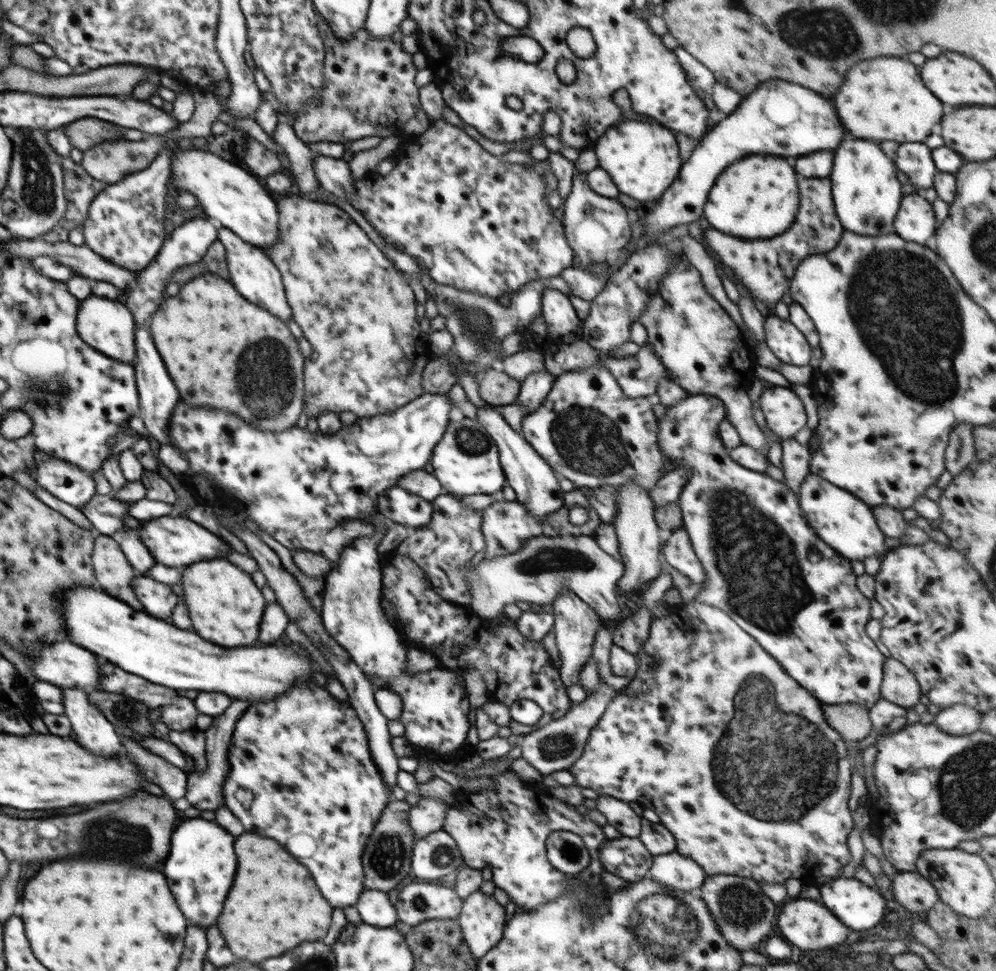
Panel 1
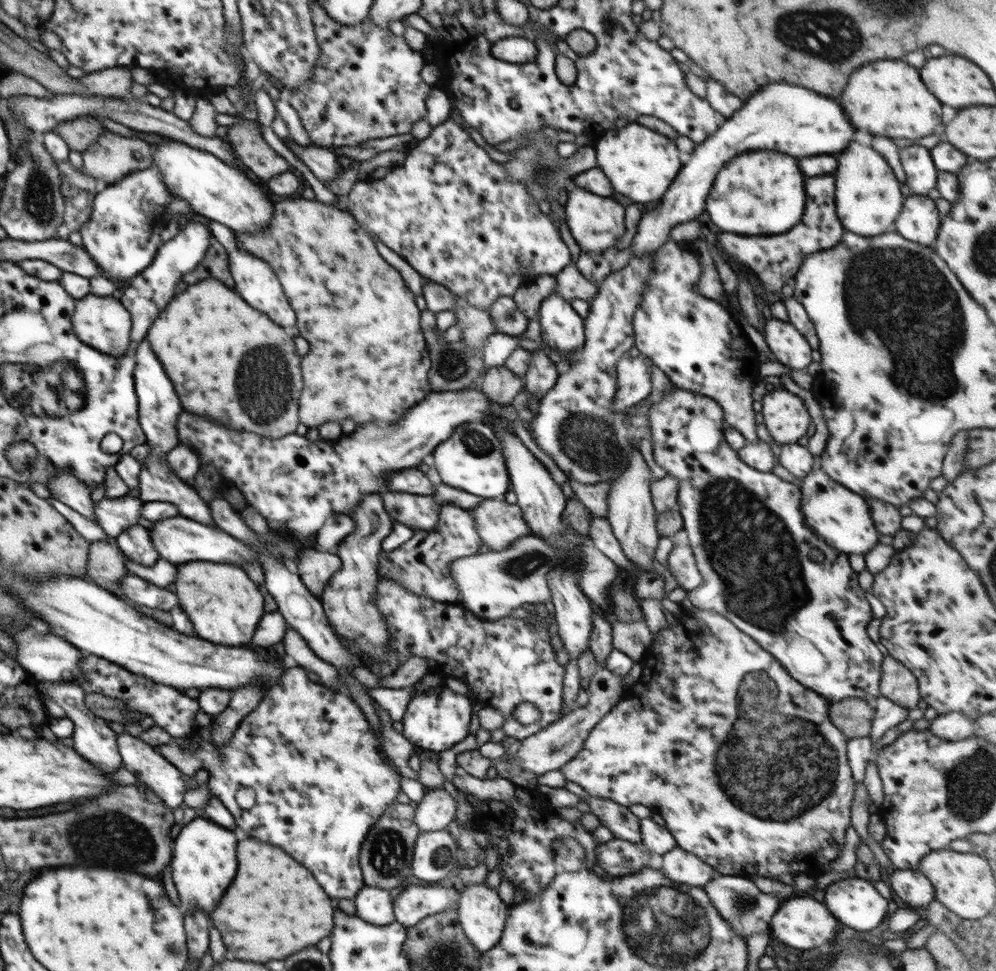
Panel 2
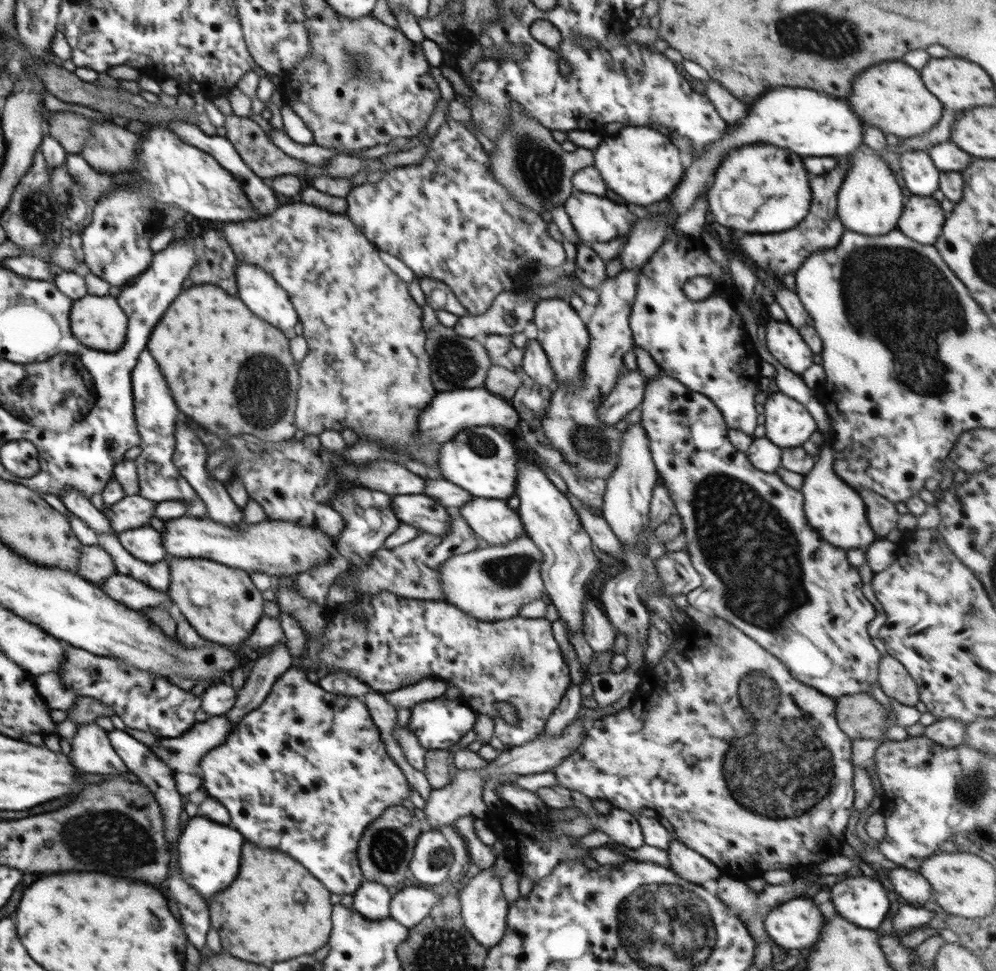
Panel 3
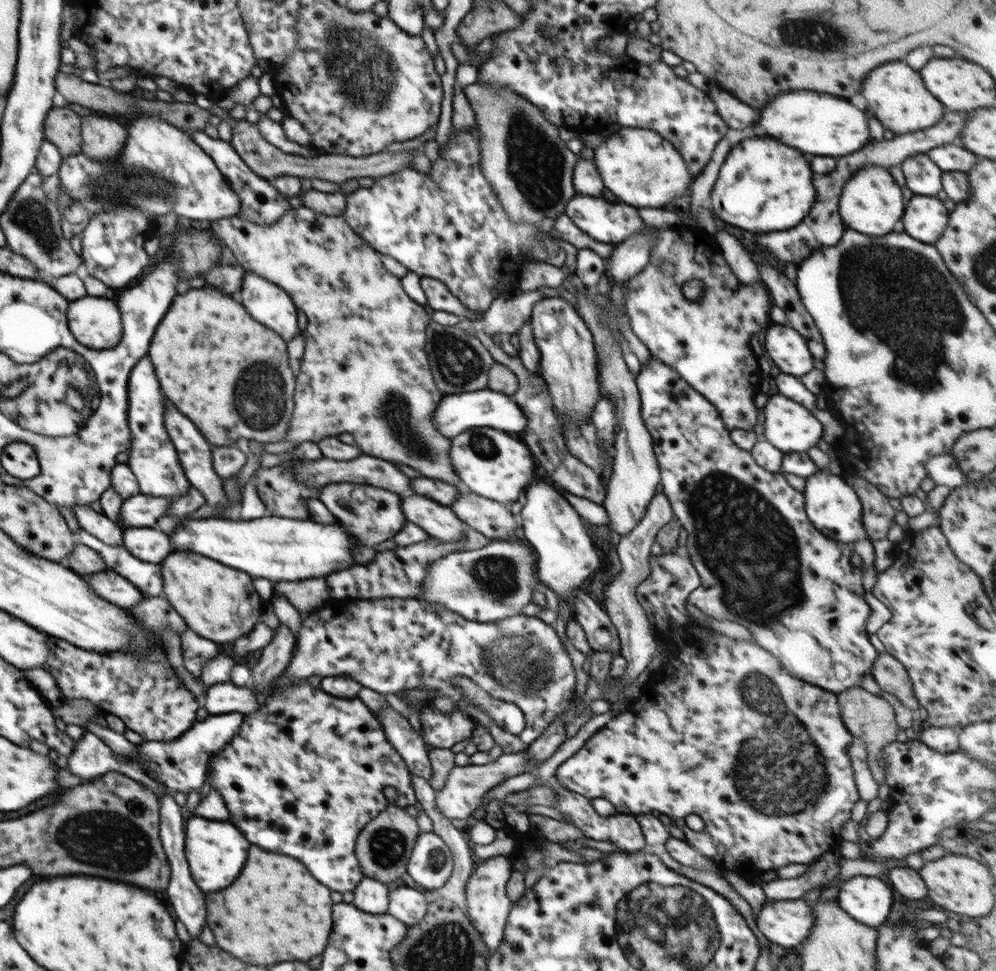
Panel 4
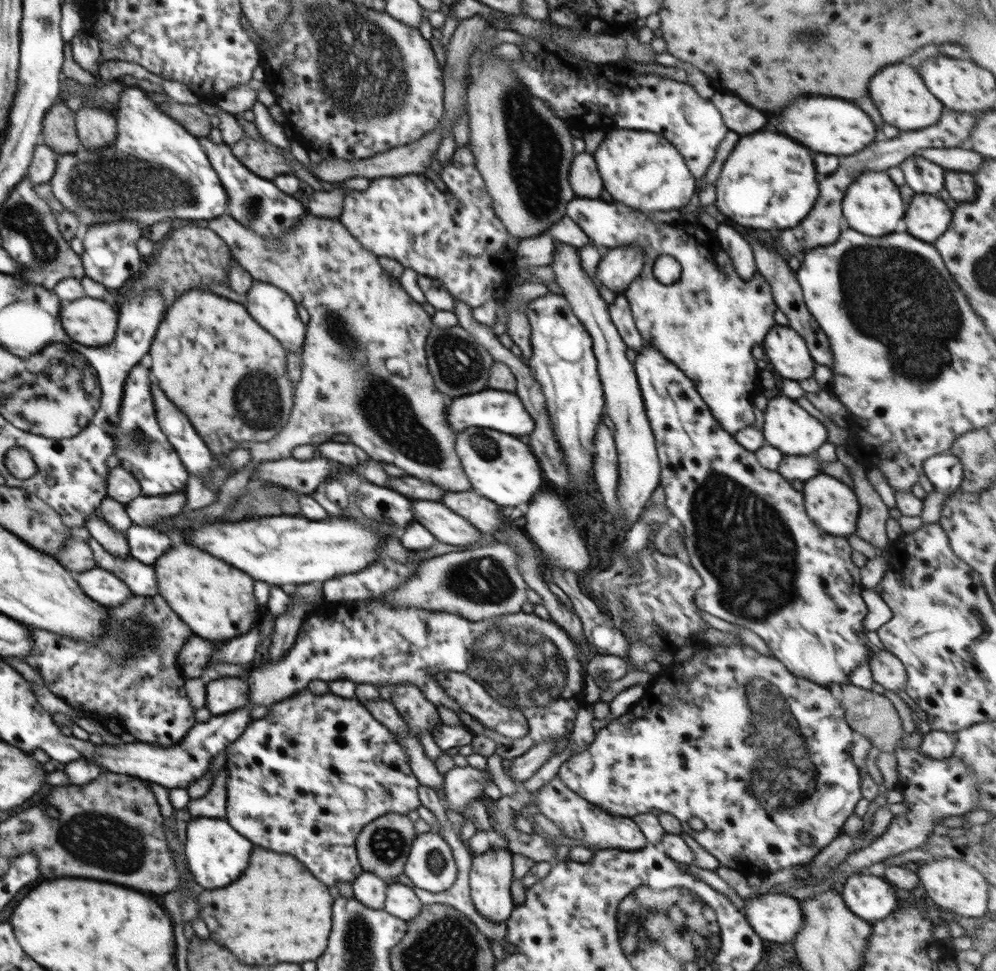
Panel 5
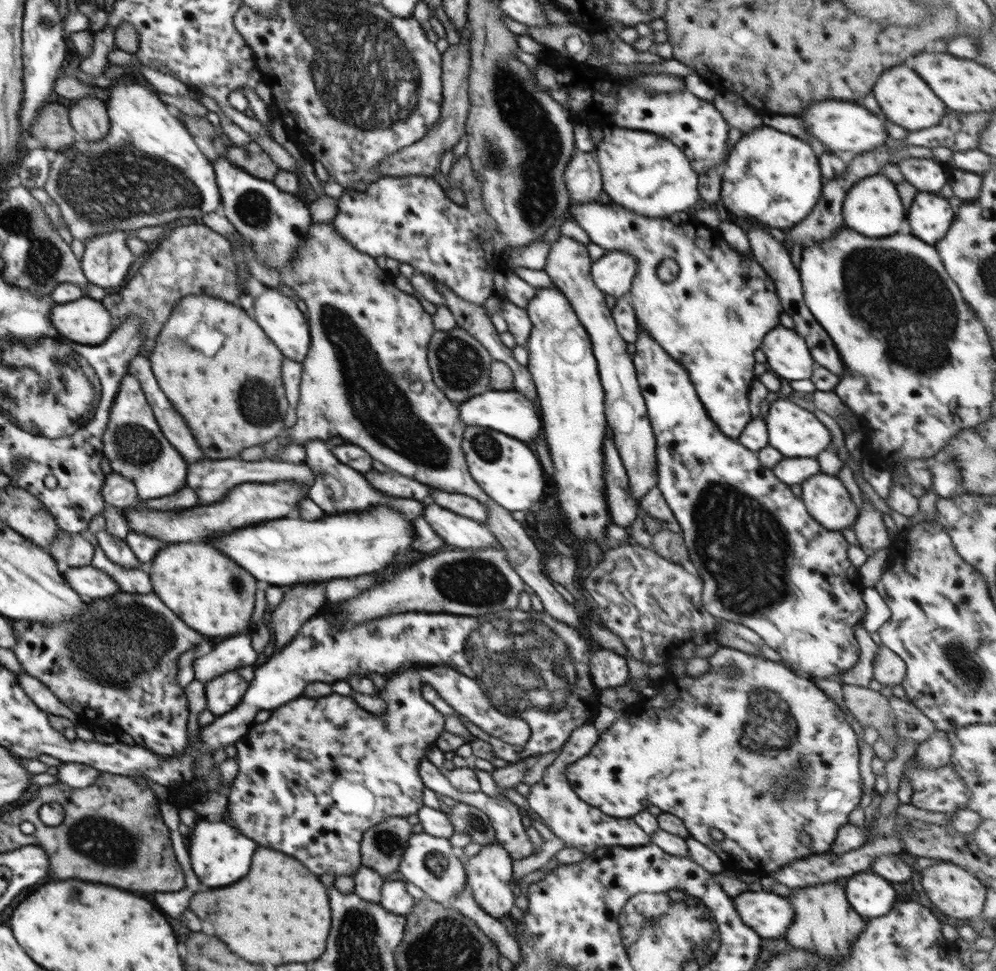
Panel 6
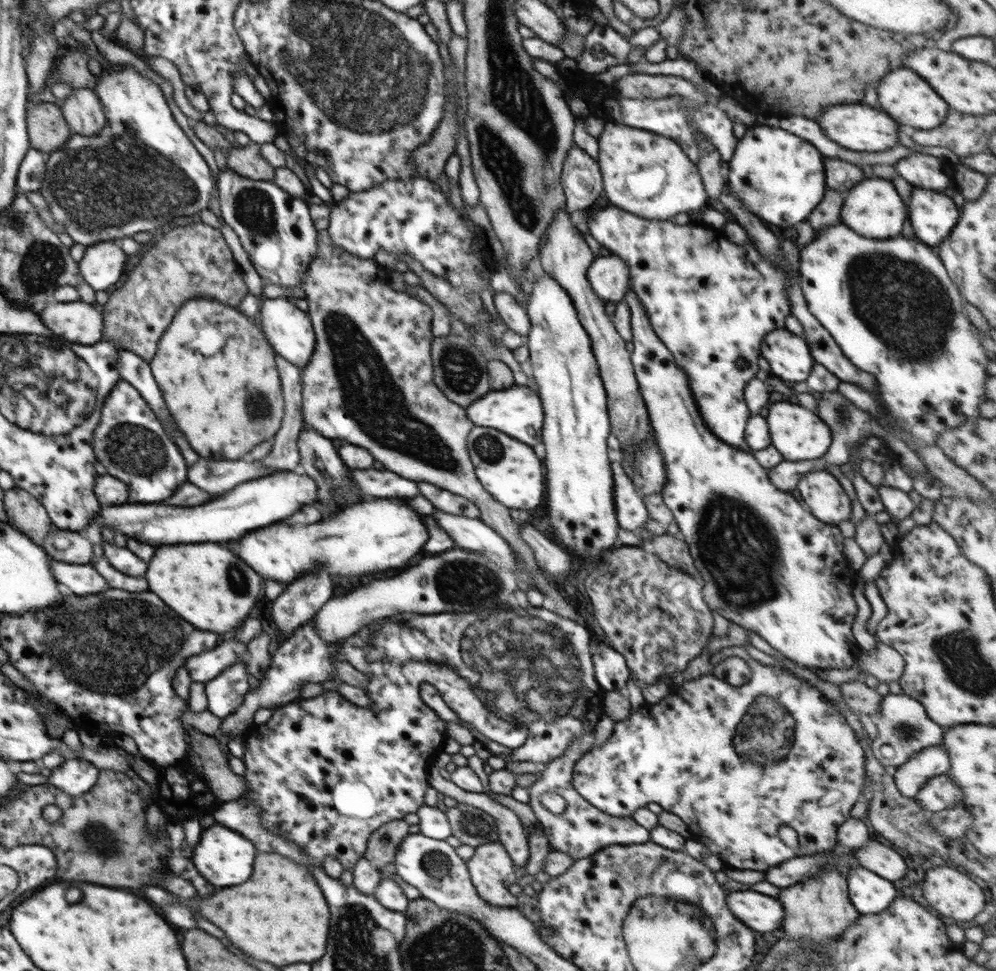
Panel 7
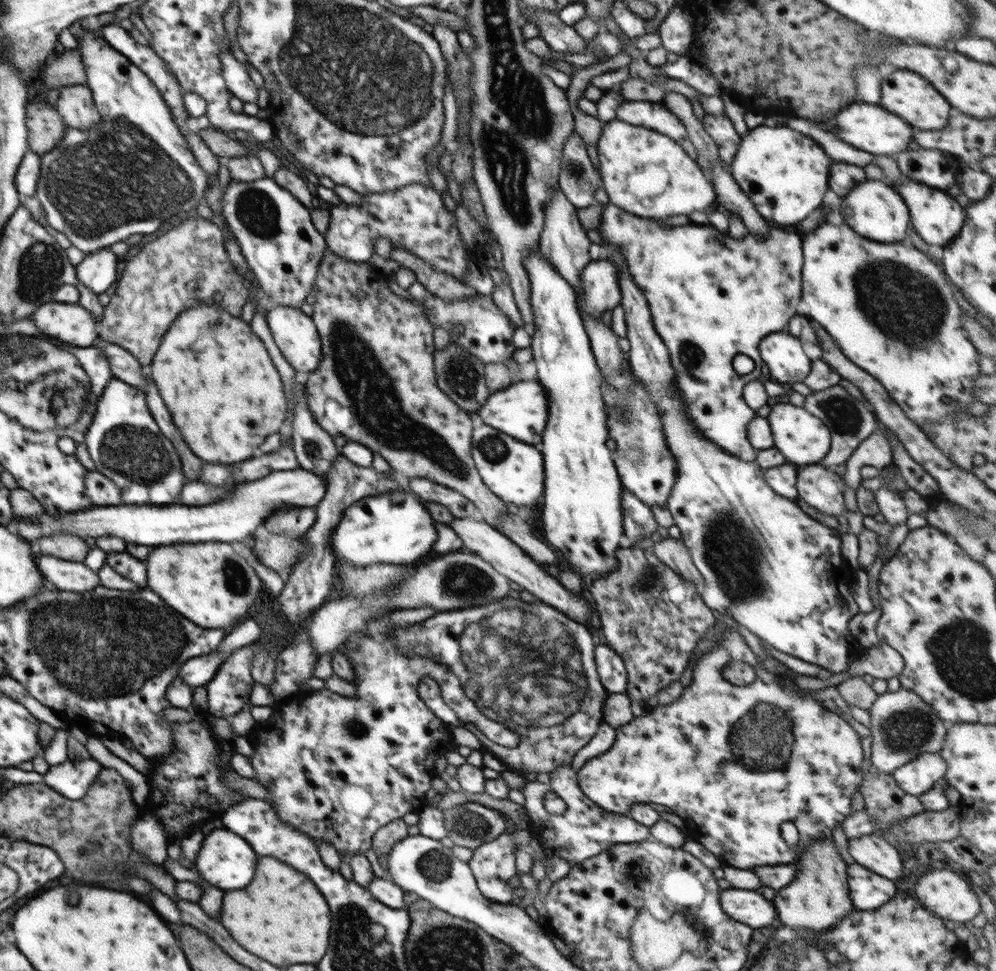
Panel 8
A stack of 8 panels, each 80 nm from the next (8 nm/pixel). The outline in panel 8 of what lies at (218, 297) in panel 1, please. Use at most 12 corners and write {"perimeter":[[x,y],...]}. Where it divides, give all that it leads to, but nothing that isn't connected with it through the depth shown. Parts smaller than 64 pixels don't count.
{"perimeter":[[219,306],[149,368],[190,450],[235,464],[287,418],[263,340]]}

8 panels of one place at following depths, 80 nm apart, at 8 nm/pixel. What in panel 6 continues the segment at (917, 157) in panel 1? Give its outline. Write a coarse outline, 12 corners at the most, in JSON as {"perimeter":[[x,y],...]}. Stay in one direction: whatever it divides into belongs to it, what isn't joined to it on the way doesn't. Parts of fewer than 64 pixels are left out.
{"perimeter":[[908,158],[898,166],[922,192],[941,191],[948,168],[932,158]]}

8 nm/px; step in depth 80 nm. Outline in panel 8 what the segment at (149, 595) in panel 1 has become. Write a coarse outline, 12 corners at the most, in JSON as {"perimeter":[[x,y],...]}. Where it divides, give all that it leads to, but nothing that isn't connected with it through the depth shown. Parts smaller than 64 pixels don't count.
{"perimeter":[[40,552],[37,567],[60,591],[86,592],[100,577],[83,562]]}

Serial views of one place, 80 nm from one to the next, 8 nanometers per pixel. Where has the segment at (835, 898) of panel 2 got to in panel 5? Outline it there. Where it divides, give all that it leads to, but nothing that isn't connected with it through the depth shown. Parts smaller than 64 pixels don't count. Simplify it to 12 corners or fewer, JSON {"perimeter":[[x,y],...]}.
{"perimeter":[[862,872],[846,878],[841,895],[872,925],[896,909],[884,877]]}

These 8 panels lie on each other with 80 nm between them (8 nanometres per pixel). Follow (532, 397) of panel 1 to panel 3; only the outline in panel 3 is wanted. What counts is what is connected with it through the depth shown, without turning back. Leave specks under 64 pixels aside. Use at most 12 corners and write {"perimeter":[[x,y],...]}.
{"perimeter":[[527,339],[523,372],[553,388],[555,374],[537,339]]}

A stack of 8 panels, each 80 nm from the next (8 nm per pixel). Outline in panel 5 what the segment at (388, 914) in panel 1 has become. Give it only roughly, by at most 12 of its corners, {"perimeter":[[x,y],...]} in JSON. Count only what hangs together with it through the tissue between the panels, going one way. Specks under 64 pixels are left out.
{"perimeter":[[371,871],[353,880],[353,897],[382,910],[387,884]]}

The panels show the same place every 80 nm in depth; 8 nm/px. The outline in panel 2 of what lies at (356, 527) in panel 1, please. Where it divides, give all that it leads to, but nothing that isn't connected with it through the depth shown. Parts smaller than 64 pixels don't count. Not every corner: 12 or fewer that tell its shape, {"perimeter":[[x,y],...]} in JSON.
{"perimeter":[[330,511],[317,532],[318,552],[336,552],[354,532],[348,515]]}

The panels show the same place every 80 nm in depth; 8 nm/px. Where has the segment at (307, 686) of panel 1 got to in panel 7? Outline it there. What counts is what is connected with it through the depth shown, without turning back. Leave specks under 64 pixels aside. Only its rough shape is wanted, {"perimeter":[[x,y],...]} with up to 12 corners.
{"perimeter":[[370,664],[242,734],[241,798],[309,863],[352,872],[425,804],[448,735],[528,729],[446,665]]}

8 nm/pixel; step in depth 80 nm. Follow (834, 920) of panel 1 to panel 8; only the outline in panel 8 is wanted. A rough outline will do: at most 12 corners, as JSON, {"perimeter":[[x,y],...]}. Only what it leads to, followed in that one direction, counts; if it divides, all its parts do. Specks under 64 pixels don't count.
{"perimeter":[[721,889],[722,910],[754,928],[773,926],[777,910],[754,890]]}

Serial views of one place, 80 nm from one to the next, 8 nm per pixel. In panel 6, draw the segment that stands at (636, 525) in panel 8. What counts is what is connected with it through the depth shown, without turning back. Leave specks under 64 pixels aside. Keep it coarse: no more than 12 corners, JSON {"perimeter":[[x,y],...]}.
{"perimeter":[[613,439],[603,440],[606,504],[614,524],[626,528],[640,503]]}

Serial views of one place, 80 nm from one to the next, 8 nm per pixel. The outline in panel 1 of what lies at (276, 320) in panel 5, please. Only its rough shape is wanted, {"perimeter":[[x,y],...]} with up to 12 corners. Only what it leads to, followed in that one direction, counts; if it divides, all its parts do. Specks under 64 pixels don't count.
{"perimeter":[[217,225],[229,280],[288,322],[293,312],[269,254]]}

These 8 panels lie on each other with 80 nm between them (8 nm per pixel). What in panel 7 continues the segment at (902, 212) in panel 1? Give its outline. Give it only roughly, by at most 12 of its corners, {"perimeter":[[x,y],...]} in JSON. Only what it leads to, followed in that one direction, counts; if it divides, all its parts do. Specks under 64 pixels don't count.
{"perimeter":[[912,190],[908,214],[924,245],[942,244],[960,219],[952,197]]}

